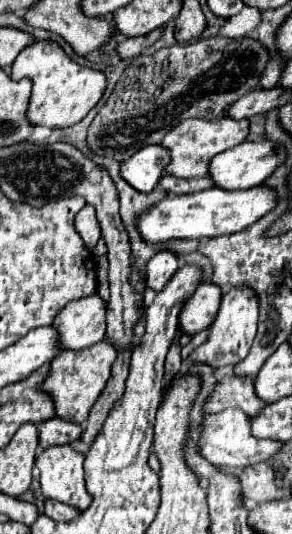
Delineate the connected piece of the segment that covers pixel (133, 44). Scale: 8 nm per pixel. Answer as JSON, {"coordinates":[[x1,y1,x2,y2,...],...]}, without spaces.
{"coordinates":[[163,28,161,30,153,30,151,34,145,34,145,36,137,36,137,38,119,38,117,40,117,52,123,60,131,60,139,54,143,54,145,48,149,48,151,44,155,44,163,34]]}

